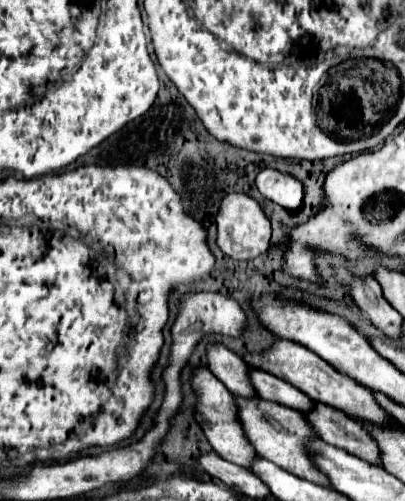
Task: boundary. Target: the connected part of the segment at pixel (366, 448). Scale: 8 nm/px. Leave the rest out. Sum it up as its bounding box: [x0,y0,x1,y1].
[306,403,382,465]

